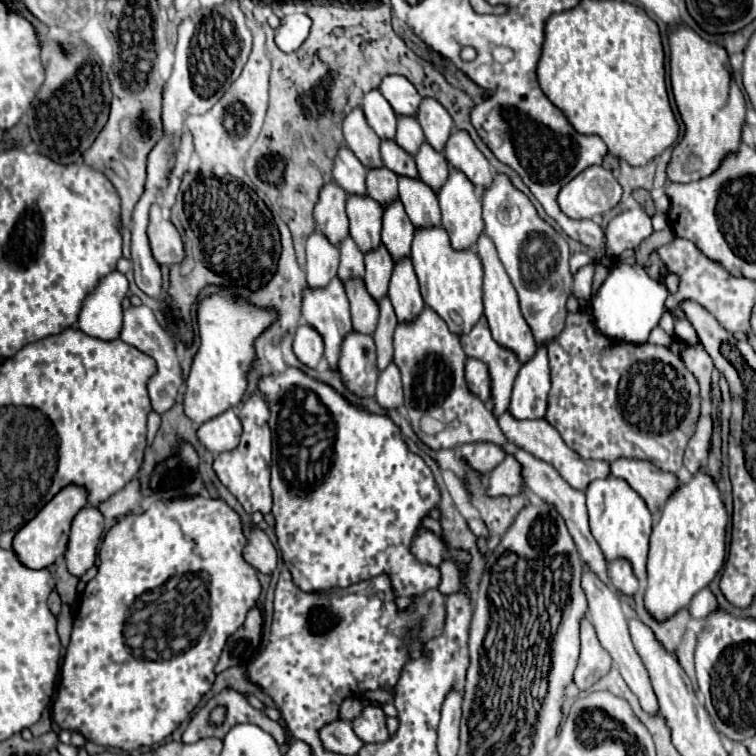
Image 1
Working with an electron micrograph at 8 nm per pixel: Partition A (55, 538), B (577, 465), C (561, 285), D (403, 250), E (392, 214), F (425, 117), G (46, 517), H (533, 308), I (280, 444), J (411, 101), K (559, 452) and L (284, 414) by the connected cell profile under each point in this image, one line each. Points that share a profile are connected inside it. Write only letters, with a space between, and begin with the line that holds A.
A G
B K
C H
D E
F
I L
J

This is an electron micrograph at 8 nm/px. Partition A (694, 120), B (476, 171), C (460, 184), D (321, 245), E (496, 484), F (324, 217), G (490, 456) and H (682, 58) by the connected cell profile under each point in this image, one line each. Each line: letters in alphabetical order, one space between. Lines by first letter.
A H
B
C
D
E
F
G

